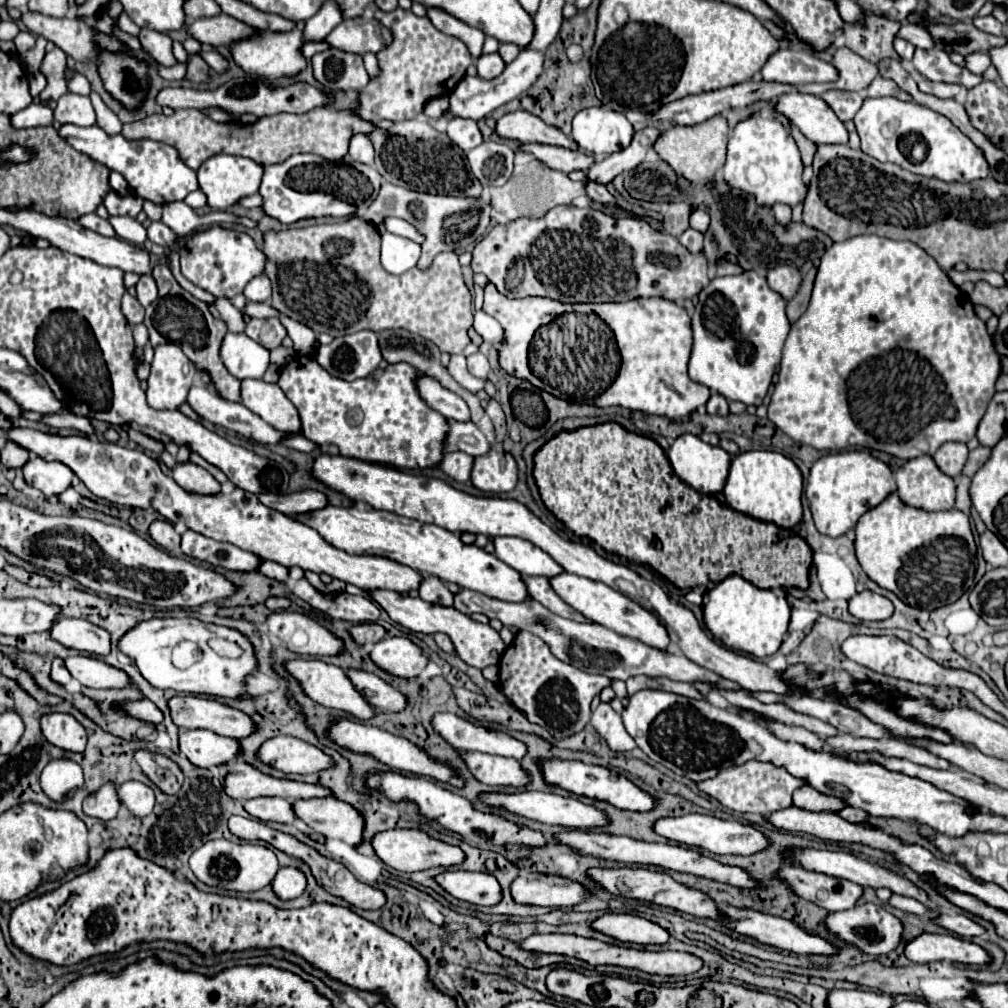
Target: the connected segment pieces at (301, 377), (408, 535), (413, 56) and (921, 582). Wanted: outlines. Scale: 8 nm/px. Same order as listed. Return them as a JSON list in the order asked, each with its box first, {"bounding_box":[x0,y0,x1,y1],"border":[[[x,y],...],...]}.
[{"bounding_box":[279,354,449,470],"border":[[[297,354],[287,366],[281,368],[279,388],[283,388],[285,396],[293,402],[301,418],[301,434],[315,442],[317,446],[335,444],[341,450],[341,456],[351,456],[367,462],[377,462],[393,468],[405,470],[425,470],[435,468],[443,460],[445,436],[449,432],[447,418],[427,406],[427,402],[419,396],[415,380],[419,378],[419,370],[407,362],[389,364],[387,368],[377,368],[365,378],[347,382],[337,376],[331,376],[325,368],[319,366],[315,356]]]},{"bounding_box":[293,506,529,602],"border":[[[325,506],[321,510],[295,514],[293,518],[317,530],[325,542],[329,542],[339,550],[345,550],[347,554],[385,556],[399,564],[411,566],[421,574],[433,574],[441,582],[453,582],[459,584],[461,588],[469,588],[505,602],[523,602],[529,598],[525,594],[525,584],[521,582],[517,570],[505,566],[505,562],[501,562],[495,554],[487,554],[475,544],[473,546],[463,544],[457,534],[441,526],[423,524],[419,520],[397,516],[393,512],[359,510],[343,506]]]},{"bounding_box":[353,10,471,124],"border":[[[375,10],[375,18],[391,30],[393,42],[377,52],[381,72],[359,92],[353,114],[373,124],[381,120],[399,122],[417,118],[431,98],[449,96],[453,92],[453,86],[457,86],[471,64],[471,54],[461,40],[441,34],[427,16],[419,18],[411,10]]]},{"bounding_box":[855,494,975,610],"border":[[[889,494],[879,506],[867,510],[857,526],[855,526],[857,538],[855,538],[855,550],[857,560],[863,568],[863,572],[877,582],[881,588],[891,590],[897,598],[901,598],[905,604],[921,610],[935,610],[945,604],[951,604],[961,598],[961,580],[963,580],[963,592],[971,590],[975,586],[975,540],[969,518],[961,510],[947,510],[947,512],[923,512],[911,506],[905,506],[897,494]]]}]

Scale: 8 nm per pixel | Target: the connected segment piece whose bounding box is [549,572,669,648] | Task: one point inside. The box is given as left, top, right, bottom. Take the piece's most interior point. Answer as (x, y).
(595, 600)

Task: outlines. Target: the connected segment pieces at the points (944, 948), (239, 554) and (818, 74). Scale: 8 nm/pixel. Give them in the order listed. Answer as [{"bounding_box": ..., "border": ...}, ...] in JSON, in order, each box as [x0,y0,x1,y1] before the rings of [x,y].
[{"bounding_box":[905,934,987,964],"border":[[[921,934],[905,944],[905,956],[915,964],[929,964],[935,960],[959,964],[987,964],[987,952],[959,936],[951,934]]]},{"bounding_box":[181,530,261,572],"border":[[[193,530],[183,532],[181,552],[199,562],[221,566],[233,572],[257,572],[261,566],[261,558],[257,554],[241,550],[229,542],[217,542]]]},{"bounding_box":[761,48,837,86],"border":[[[779,48],[761,68],[761,76],[765,82],[787,82],[799,86],[807,82],[831,82],[837,78],[837,70],[805,50]]]}]

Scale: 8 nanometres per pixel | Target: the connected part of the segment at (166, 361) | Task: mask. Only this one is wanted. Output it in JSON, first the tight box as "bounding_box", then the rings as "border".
{"bounding_box":[147,344,195,410],"border":[[[173,344],[155,346],[151,372],[147,378],[147,402],[151,408],[175,410],[185,402],[193,384],[195,364],[185,358],[183,350]]]}

